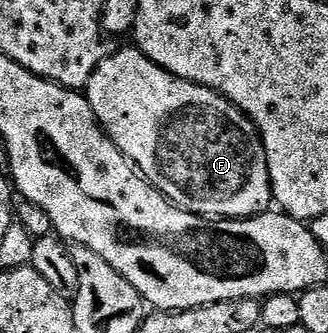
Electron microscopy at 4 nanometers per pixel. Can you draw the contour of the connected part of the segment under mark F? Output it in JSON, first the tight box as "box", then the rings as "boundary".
{"box":[86,47,273,219],"boundary":[[[129,47],[129,49],[120,49],[117,53],[109,52],[105,56],[104,61],[98,63],[98,67],[88,84],[86,96],[90,107],[94,111],[94,115],[99,119],[104,132],[108,134],[108,138],[128,156],[128,160],[144,174],[144,178],[168,201],[172,202],[173,205],[177,205],[179,209],[185,209],[187,213],[193,213],[199,217],[207,217],[209,219],[247,219],[265,212],[273,204],[270,167],[268,166],[260,132],[257,131],[254,122],[234,102],[221,97],[216,90],[210,87],[202,87],[198,83],[187,81],[181,77],[176,77],[173,73],[168,73],[162,67],[155,65],[139,49]]]}

